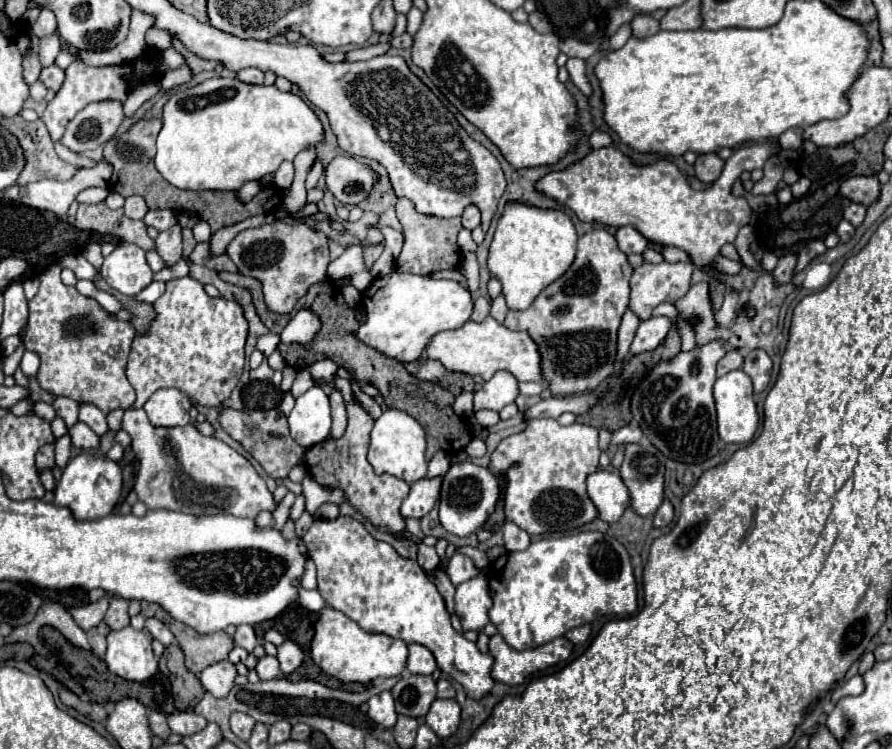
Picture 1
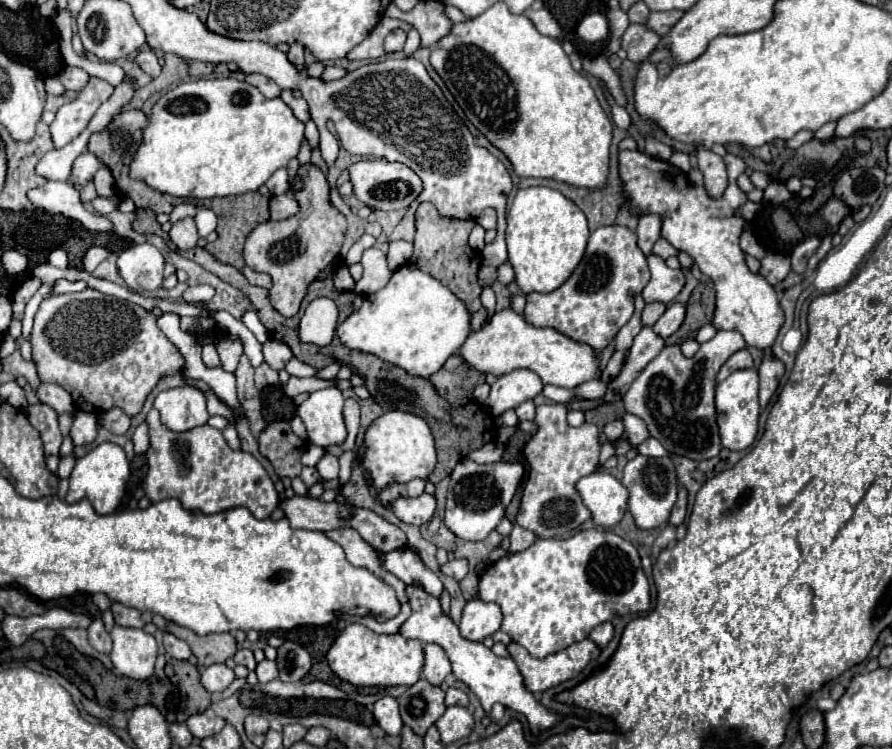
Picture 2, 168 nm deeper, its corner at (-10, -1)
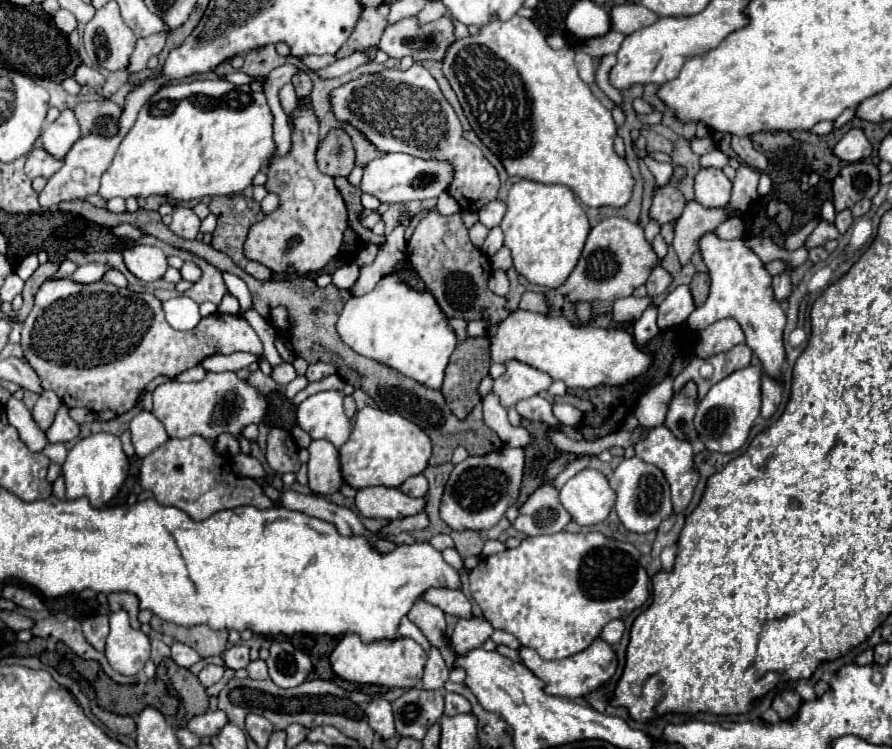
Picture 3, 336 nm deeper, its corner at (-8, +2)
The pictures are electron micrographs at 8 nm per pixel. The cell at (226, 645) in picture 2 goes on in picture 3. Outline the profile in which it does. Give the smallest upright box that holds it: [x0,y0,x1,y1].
[150,617,228,657]

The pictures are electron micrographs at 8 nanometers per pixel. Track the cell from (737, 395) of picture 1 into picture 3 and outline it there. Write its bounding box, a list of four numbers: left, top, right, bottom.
[694,365,762,453]

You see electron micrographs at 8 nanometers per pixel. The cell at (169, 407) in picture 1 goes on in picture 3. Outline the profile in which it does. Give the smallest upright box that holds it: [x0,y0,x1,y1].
[152,373,268,439]

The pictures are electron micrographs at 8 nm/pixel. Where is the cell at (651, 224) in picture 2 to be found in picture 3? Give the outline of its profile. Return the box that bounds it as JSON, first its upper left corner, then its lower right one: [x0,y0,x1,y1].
[650,185,686,225]

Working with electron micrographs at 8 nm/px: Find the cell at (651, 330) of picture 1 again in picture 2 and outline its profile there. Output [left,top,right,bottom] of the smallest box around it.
[652,304,686,338]

